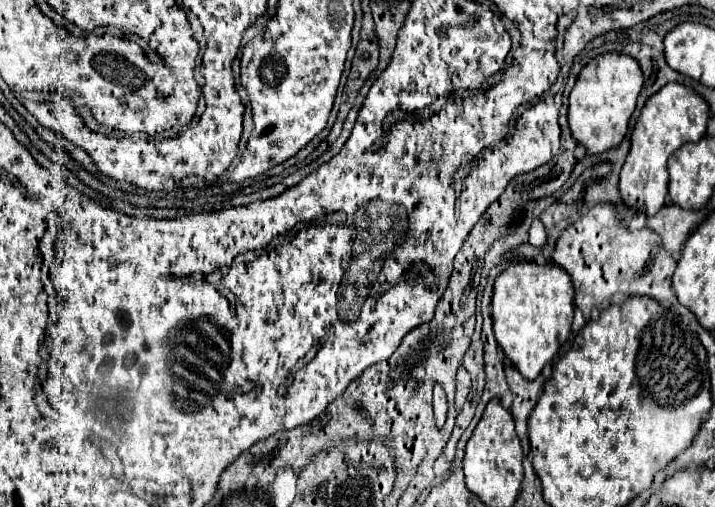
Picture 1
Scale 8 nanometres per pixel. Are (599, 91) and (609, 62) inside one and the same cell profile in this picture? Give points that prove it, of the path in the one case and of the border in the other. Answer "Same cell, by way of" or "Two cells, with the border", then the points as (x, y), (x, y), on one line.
Same cell, by way of (606, 77)

